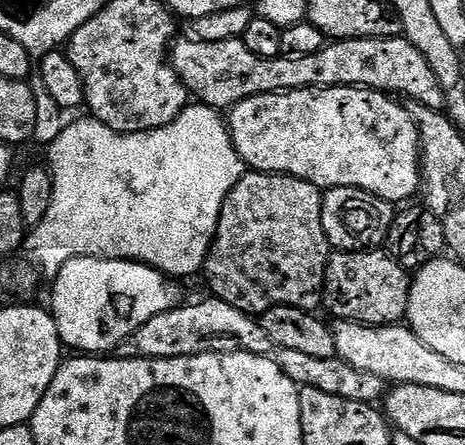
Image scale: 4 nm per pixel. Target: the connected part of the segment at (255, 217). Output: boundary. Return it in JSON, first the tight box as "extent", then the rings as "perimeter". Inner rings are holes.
{"extent":[203,170,330,317],"perimeter":[[[249,170],[230,189],[218,217],[216,235],[204,262],[203,274],[208,275],[208,287],[215,298],[257,317],[275,307],[297,307],[315,312],[324,302],[324,278],[328,268],[330,248],[322,229],[321,188],[293,175],[271,175],[269,171]]]}

